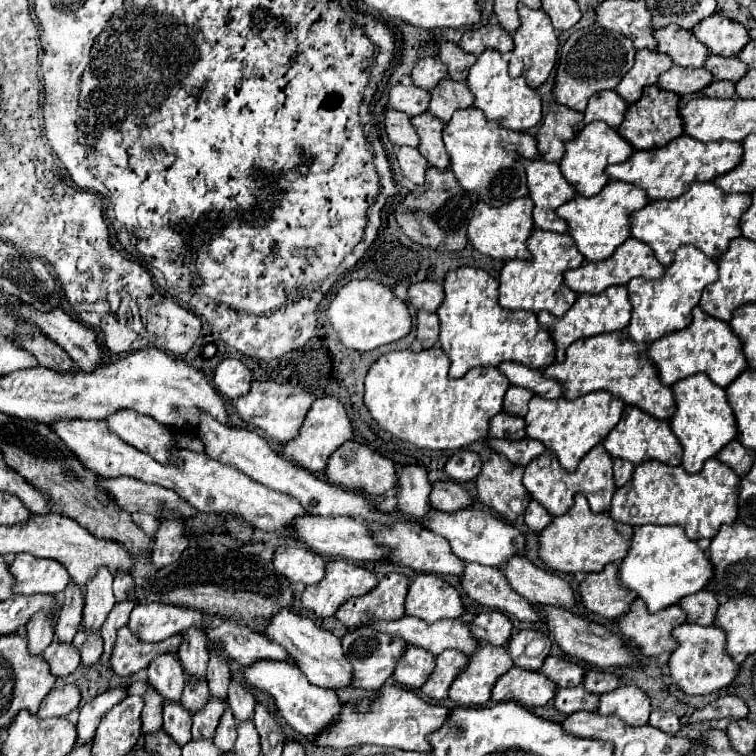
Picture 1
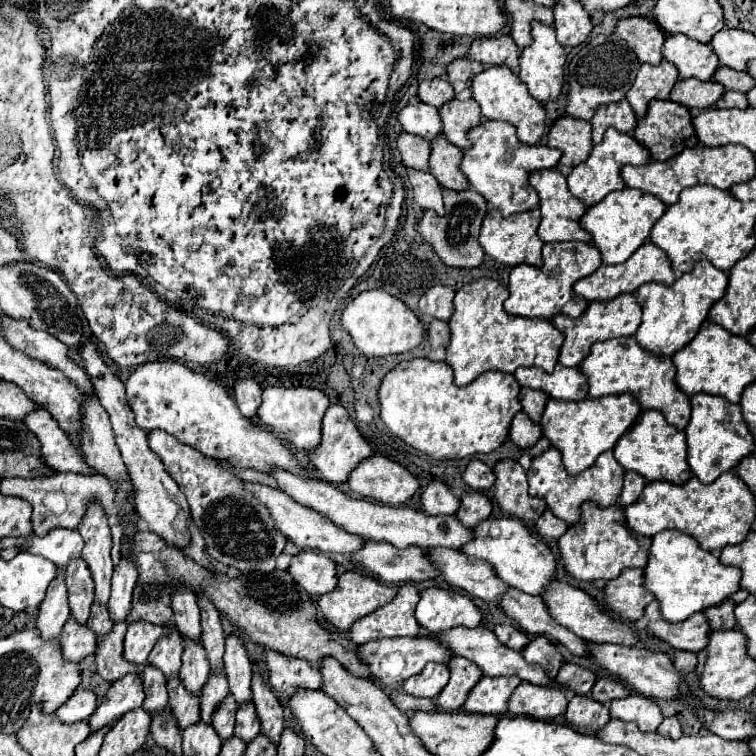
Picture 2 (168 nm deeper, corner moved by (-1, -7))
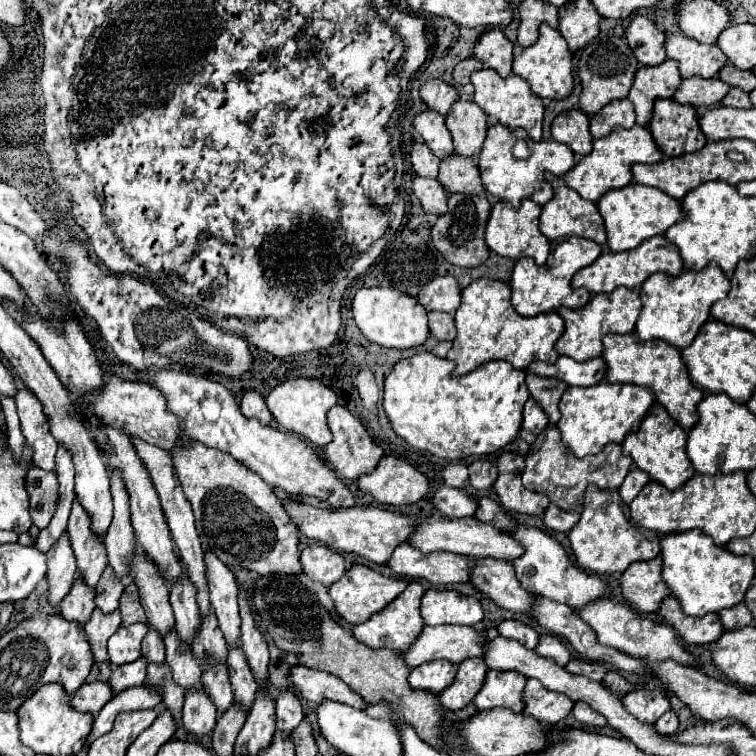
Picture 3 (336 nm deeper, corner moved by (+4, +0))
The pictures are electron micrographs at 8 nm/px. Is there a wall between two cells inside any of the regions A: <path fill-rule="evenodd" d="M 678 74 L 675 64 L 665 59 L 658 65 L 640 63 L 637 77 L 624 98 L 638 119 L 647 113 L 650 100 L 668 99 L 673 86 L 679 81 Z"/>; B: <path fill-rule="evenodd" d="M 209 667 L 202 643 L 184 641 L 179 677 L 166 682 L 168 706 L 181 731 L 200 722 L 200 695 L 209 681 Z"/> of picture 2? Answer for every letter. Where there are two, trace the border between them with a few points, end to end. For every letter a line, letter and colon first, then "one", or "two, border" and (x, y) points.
A: one
B: two, border (179, 676), (182, 685), (193, 695), (199, 697)

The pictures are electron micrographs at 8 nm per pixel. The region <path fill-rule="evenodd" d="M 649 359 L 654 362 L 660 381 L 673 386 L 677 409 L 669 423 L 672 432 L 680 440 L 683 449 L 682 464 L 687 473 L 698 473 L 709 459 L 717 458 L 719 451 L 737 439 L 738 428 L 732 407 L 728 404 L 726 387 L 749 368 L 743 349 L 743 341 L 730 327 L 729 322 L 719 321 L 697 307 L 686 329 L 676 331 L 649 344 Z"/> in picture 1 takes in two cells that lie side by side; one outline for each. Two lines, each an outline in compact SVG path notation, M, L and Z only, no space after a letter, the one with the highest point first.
M697 307L686 329L676 331L649 344L649 359L654 362L660 381L673 386L677 381L697 375L708 375L716 385L726 390L734 380L749 368L743 349L743 341L730 327L729 322L719 321Z
M698 373L681 379L673 385L677 409L669 423L683 449L682 464L687 473L698 473L709 459L717 458L719 451L737 439L738 428L726 391L713 383L708 375Z

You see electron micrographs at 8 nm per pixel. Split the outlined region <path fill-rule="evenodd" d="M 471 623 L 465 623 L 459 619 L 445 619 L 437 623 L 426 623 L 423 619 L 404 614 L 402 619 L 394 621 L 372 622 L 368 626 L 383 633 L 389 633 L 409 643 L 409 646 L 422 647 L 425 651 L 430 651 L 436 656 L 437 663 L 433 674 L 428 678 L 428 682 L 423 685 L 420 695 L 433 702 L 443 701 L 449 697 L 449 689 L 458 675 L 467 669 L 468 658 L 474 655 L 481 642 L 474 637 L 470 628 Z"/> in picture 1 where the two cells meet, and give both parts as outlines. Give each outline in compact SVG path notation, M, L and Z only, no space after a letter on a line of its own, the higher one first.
M404 614L402 619L394 621L372 622L368 626L383 633L389 633L409 643L409 646L422 647L425 651L430 651L434 656L440 655L448 649L460 651L466 655L467 659L474 655L474 652L479 647L481 642L477 637L474 637L470 628L471 623L465 623L459 619L445 619L437 623L426 623L423 619Z
M454 649L445 650L436 659L436 668L419 693L426 699L440 703L449 697L452 682L467 669L469 660L466 655Z

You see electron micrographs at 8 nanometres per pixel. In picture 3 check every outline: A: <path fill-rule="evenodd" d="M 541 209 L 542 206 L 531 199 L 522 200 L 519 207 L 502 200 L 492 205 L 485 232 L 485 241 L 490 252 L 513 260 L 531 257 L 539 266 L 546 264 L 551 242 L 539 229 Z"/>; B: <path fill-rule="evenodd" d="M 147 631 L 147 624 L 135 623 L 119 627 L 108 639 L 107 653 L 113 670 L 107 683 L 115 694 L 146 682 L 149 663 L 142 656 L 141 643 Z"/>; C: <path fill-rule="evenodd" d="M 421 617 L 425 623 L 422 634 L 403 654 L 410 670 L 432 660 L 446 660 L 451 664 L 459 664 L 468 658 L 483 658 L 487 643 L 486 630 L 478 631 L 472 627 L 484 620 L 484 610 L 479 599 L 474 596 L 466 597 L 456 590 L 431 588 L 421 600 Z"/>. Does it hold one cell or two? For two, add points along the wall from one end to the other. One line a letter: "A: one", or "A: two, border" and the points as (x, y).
A: one
B: two, border (141, 656), (133, 661), (112, 666)
C: two, border (425, 626), (442, 623), (471, 626)

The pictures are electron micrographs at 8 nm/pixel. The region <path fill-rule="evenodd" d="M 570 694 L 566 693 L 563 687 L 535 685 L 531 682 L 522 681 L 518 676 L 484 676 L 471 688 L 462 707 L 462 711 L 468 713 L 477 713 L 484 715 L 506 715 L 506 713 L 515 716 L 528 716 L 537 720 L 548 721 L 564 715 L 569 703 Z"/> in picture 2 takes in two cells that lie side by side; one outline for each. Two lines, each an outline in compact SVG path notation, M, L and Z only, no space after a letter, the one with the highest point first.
M484 676L471 688L462 711L484 715L506 715L513 690L522 680L518 676Z
M522 681L508 701L508 714L548 721L564 715L570 694L563 687L535 685Z

